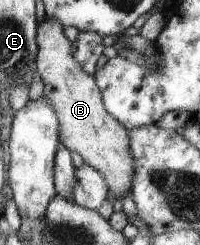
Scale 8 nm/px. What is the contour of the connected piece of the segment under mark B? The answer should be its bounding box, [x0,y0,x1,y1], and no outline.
[35,16,135,198]

